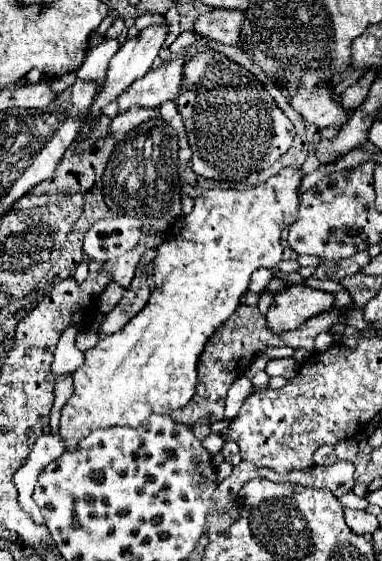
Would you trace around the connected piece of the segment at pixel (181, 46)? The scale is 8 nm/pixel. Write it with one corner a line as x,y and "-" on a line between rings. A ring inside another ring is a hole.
184,31
184,33
180,33
180,37
170,45
170,51
172,53
176,53
176,55
180,55
180,53
184,53
190,45
194,45
196,43
196,37
192,35
192,31

